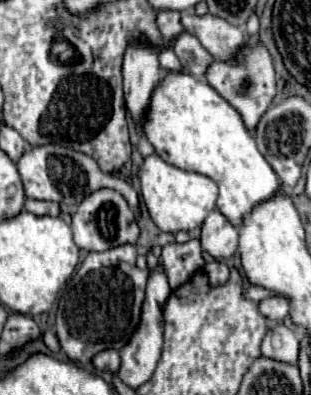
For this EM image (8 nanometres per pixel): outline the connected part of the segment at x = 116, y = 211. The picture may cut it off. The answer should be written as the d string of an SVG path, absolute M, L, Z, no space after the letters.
M109 188L93 192L89 198L85 198L79 204L77 214L73 214L71 230L73 230L75 244L89 252L91 250L101 252L101 250L109 250L123 244L135 244L139 240L139 226L137 226L133 210L127 206L125 198L119 192L109 190Z

